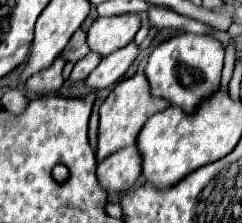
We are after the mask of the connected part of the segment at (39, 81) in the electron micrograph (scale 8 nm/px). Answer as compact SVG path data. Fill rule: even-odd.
M59 55L55 59L55 63L51 63L51 67L47 67L45 71L41 71L39 75L31 75L27 79L27 89L31 93L37 93L37 95L45 95L45 93L55 93L61 85L63 85L63 77L61 77L61 71L63 71L63 65L65 65L65 59L63 55Z

